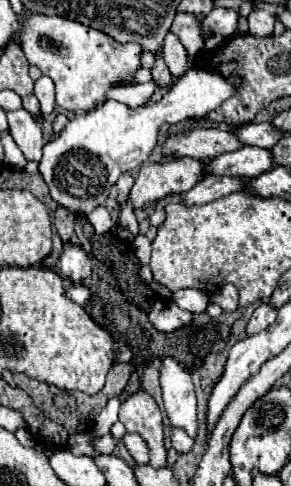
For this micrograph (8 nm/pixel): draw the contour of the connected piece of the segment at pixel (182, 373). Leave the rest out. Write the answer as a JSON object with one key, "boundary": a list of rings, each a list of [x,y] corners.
{"boundary":[[[162,358],[160,386],[164,394],[164,408],[170,424],[186,430],[192,438],[196,436],[196,396],[190,372],[174,358]]]}

